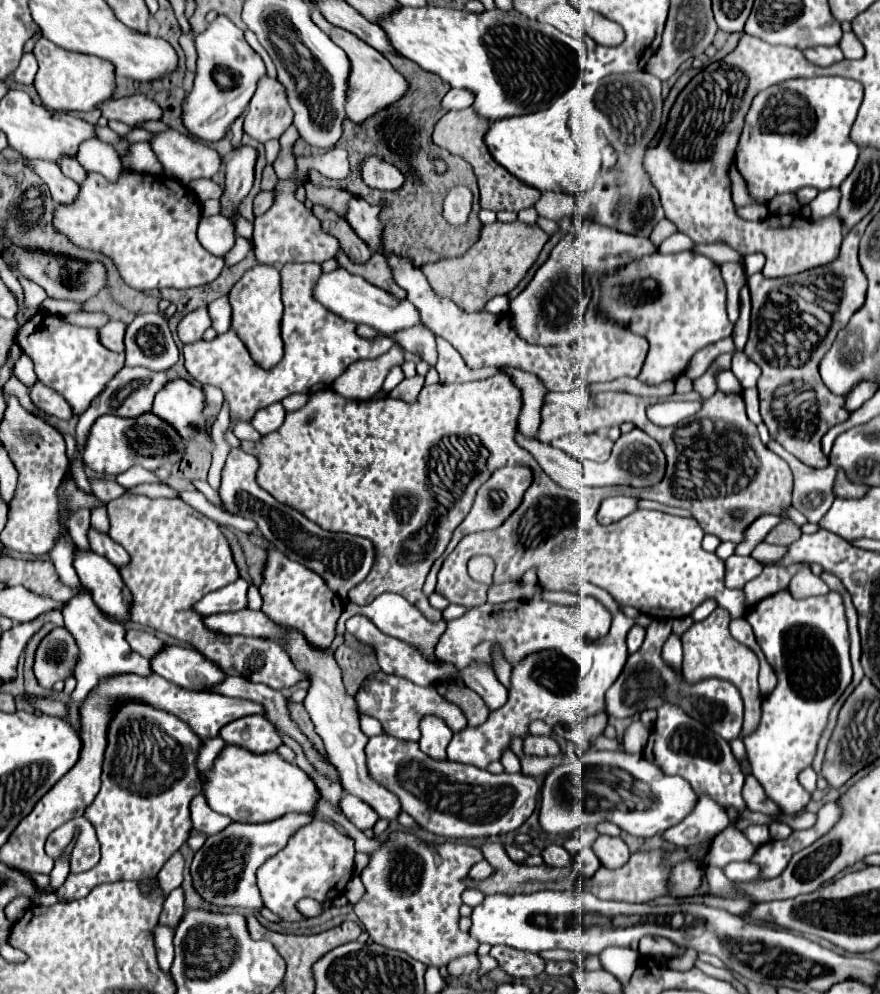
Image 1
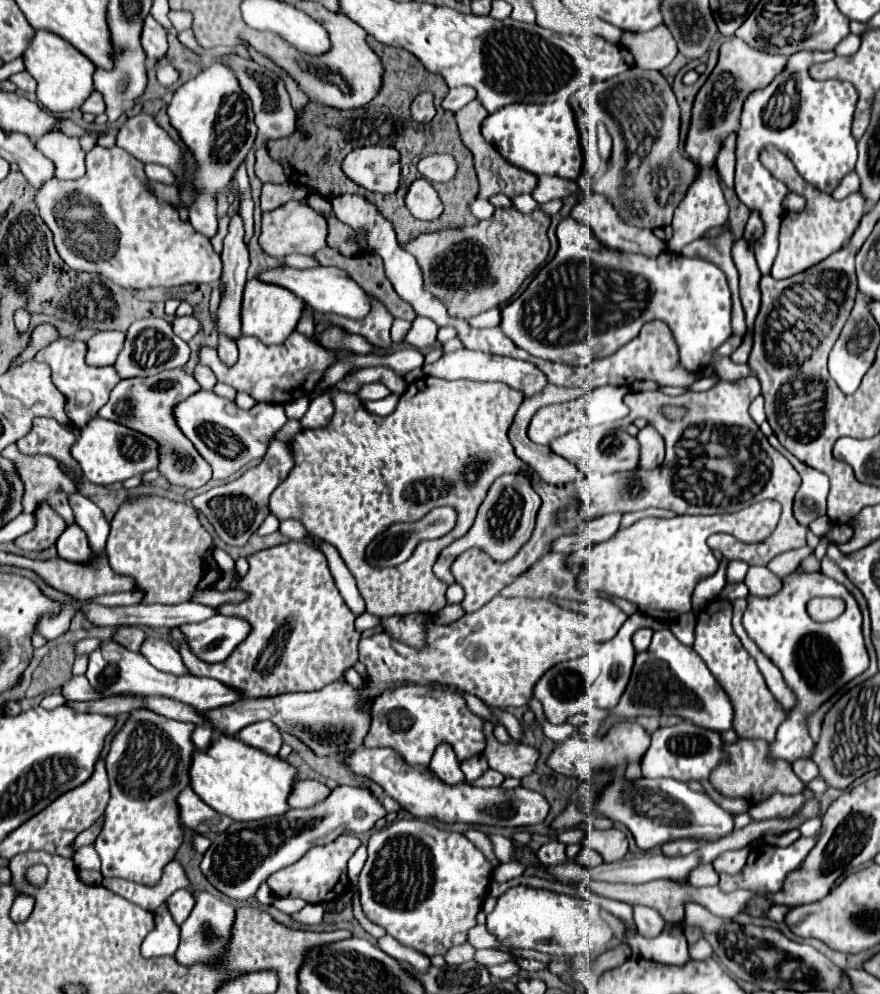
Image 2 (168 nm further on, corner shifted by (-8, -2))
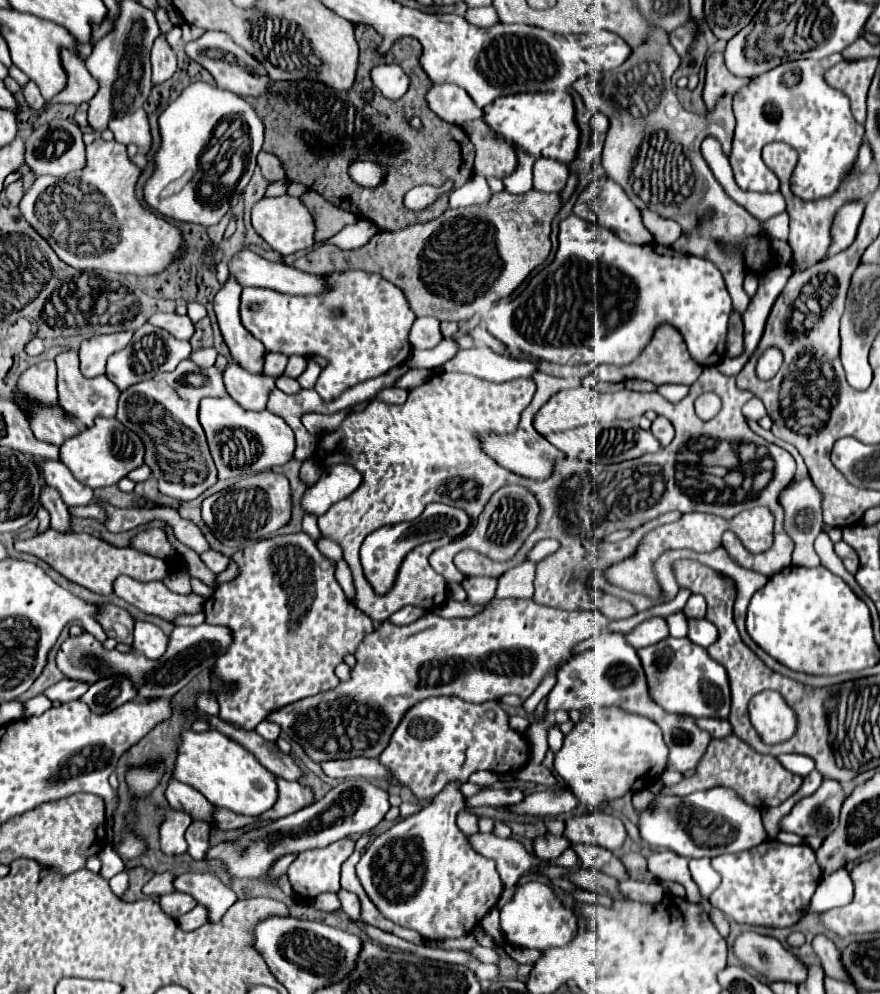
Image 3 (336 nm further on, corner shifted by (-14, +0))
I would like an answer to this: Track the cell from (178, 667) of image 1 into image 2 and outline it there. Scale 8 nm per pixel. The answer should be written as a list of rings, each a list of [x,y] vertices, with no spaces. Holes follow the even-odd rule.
[[[146,637],[140,653],[148,659],[150,665],[154,665],[158,671],[174,673],[174,675],[184,675],[188,673],[186,665],[182,663],[180,653],[170,645],[170,641],[160,639],[160,637]]]

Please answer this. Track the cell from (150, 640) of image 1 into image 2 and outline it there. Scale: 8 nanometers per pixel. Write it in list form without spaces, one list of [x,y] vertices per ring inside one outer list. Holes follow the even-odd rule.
[[[118,627],[112,635],[112,641],[120,643],[128,651],[138,651],[144,637],[146,637],[146,633],[140,627]]]

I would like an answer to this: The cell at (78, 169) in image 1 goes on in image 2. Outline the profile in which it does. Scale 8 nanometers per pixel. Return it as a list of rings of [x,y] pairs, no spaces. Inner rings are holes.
[[[54,131],[42,135],[34,143],[36,149],[54,163],[56,179],[80,179],[84,175],[84,151],[78,143],[78,137],[68,137],[60,131]]]

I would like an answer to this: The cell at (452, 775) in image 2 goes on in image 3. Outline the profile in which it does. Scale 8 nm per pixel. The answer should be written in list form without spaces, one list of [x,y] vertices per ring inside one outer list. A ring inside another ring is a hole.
[[[460,781],[446,783],[446,787],[432,799],[428,807],[424,807],[416,815],[398,819],[388,831],[380,833],[362,853],[362,859],[356,865],[362,887],[372,903],[378,907],[378,911],[396,925],[420,933],[426,941],[456,939],[472,933],[482,917],[498,903],[504,891],[494,861],[476,853],[470,847],[468,837],[456,825],[456,813],[464,809],[464,797],[460,793],[460,787]]]

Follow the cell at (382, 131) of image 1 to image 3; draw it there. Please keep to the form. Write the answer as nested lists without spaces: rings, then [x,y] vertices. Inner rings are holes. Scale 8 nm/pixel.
[[[356,25],[356,41],[360,45],[360,67],[356,85],[350,93],[334,93],[332,89],[326,89],[326,85],[304,79],[276,81],[272,83],[270,95],[246,97],[266,127],[264,151],[280,157],[288,181],[298,181],[308,189],[318,191],[338,207],[346,205],[352,213],[370,219],[382,231],[398,231],[432,221],[448,209],[450,195],[444,193],[424,211],[410,211],[402,203],[406,191],[422,183],[442,185],[448,177],[454,181],[454,187],[462,187],[472,179],[474,147],[456,123],[448,123],[428,109],[426,93],[434,83],[420,65],[422,45],[416,39],[402,37],[388,53],[380,55],[376,49],[382,43],[382,37],[372,27]],[[384,63],[400,65],[410,77],[408,91],[396,101],[386,99],[370,79],[370,71]],[[364,91],[374,93],[370,103],[362,97]],[[414,115],[422,117],[420,129],[410,125]],[[452,133],[462,135],[462,141],[454,139]],[[358,155],[368,155],[370,159],[388,165],[390,177],[382,189],[366,189],[350,179],[346,167],[350,161],[356,161]]]

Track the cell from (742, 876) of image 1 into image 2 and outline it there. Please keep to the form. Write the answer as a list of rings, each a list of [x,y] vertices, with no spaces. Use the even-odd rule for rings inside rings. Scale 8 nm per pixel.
[[[748,847],[740,849],[740,851],[724,851],[724,855],[720,855],[720,859],[714,861],[714,869],[718,873],[734,875],[744,867],[746,857],[748,857]]]

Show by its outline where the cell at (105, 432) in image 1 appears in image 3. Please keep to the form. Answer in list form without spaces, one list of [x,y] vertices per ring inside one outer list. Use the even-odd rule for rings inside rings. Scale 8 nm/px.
[[[98,417],[92,427],[84,429],[60,447],[60,461],[72,471],[72,475],[80,483],[98,489],[116,485],[130,471],[138,469],[144,463],[144,445],[142,439],[134,431],[124,427],[118,419]]]

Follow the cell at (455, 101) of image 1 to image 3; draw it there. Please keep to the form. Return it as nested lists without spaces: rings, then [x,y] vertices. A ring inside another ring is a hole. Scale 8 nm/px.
[[[434,85],[428,91],[430,109],[446,121],[470,121],[482,117],[482,109],[476,107],[472,97],[458,85]]]

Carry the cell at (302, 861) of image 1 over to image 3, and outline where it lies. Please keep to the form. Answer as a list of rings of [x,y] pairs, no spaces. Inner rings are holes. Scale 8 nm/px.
[[[350,837],[328,845],[326,849],[314,849],[300,853],[286,875],[292,891],[306,901],[312,901],[320,893],[340,891],[340,867],[354,853],[354,841]]]

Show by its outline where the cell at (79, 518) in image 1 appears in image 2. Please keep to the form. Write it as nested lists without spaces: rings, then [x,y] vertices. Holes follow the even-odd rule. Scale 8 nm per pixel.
[[[16,445],[6,447],[2,451],[2,457],[8,457],[8,459],[12,459],[16,463],[16,467],[20,471],[20,477],[24,481],[24,501],[22,501],[24,513],[34,513],[40,503],[48,503],[64,521],[74,523],[72,509],[68,505],[68,495],[76,491],[76,485],[60,471],[58,463],[52,457],[48,457],[48,455],[34,455],[34,457],[32,455],[22,455]]]

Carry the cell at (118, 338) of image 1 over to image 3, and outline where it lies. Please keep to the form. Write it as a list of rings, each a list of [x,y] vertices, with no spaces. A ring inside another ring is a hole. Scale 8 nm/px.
[[[132,331],[94,335],[80,345],[80,369],[86,377],[96,377],[106,371],[106,361],[112,353],[124,349],[132,339]]]

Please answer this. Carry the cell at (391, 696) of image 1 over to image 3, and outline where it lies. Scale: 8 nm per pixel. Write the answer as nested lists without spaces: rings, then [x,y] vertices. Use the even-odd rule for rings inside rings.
[[[456,695],[446,697],[430,697],[426,701],[420,701],[412,705],[398,727],[394,729],[388,747],[380,753],[380,761],[394,773],[396,781],[406,785],[416,799],[430,799],[434,797],[448,781],[462,781],[466,783],[468,777],[474,771],[486,769],[492,773],[512,773],[524,767],[530,759],[530,743],[526,737],[522,737],[518,731],[508,727],[508,715],[496,701],[488,703],[466,703]]]

